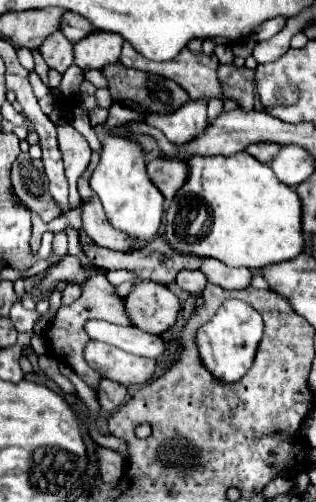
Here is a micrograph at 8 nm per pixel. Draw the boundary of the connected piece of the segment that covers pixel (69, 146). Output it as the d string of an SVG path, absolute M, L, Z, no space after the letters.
M61 124L57 132L59 132L59 150L65 162L65 176L69 182L69 203L71 209L75 209L80 205L77 182L81 172L89 164L91 148L87 140L71 124Z

